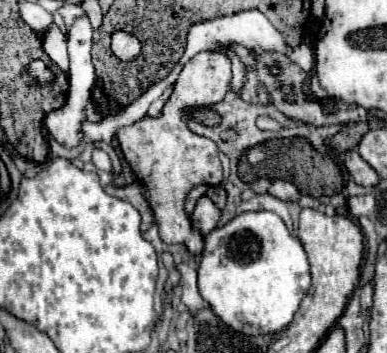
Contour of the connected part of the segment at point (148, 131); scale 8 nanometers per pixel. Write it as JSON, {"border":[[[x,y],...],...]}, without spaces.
{"border":[[[198,53],[180,71],[180,85],[176,83],[170,101],[164,111],[150,119],[134,123],[132,127],[118,129],[118,141],[126,161],[136,177],[144,183],[146,197],[154,209],[154,219],[164,243],[184,243],[188,251],[200,255],[204,249],[204,237],[192,227],[190,217],[184,213],[184,199],[196,185],[210,185],[222,181],[222,165],[218,159],[218,147],[214,141],[192,133],[186,119],[194,109],[212,107],[222,101],[230,85],[230,59],[224,53]]]}

